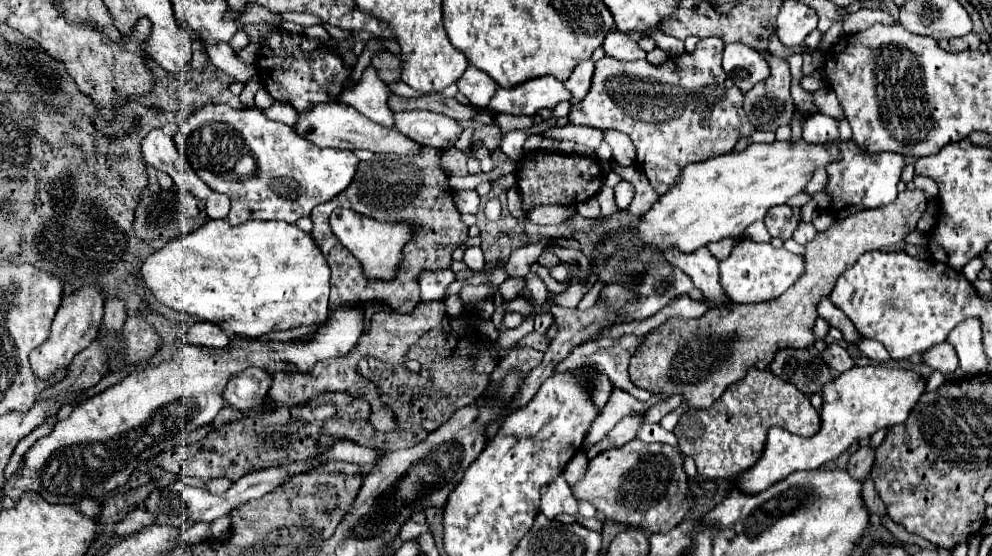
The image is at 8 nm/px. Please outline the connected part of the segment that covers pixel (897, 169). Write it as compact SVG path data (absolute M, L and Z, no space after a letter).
M852 141L840 143L840 153L842 159L838 163L830 163L826 167L828 171L828 183L826 187L812 195L812 199L808 201L808 205L802 207L802 219L800 221L810 221L812 213L816 209L828 211L828 213L836 213L848 205L862 205L864 209L874 209L874 207L882 207L886 203L892 203L898 195L896 185L900 181L900 173L906 165L904 155L896 155L896 153L878 153L878 155L858 155L856 147L852 145Z

